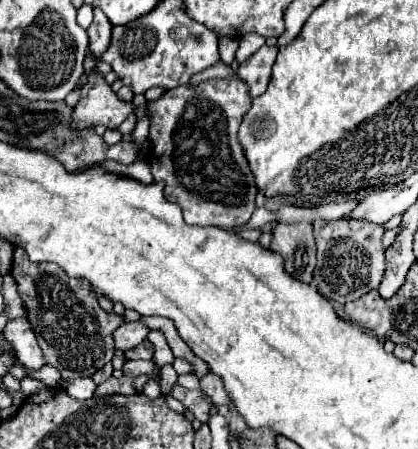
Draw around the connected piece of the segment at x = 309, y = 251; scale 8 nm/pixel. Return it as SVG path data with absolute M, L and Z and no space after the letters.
M277 223L269 249L283 257L285 271L293 279L311 283L315 269L315 241L311 223Z

